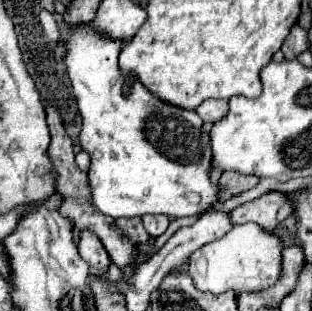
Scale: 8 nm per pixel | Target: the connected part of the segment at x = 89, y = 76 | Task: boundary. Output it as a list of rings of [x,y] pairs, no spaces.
[[[92,26],[72,28],[68,40],[66,66],[74,88],[78,110],[82,116],[80,144],[92,158],[90,164],[90,188],[92,204],[112,218],[134,218],[144,214],[166,214],[168,218],[200,216],[218,204],[220,186],[210,182],[210,134],[204,132],[202,120],[196,112],[174,108],[156,96],[152,96],[138,80],[132,86],[130,96],[122,96],[122,72],[118,68],[118,54],[122,42],[98,36]]]

